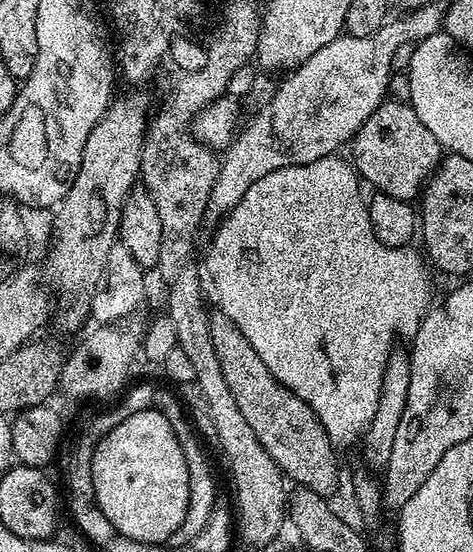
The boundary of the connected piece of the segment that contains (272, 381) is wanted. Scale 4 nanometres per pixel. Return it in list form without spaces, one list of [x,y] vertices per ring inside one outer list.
[[[220,311],[210,312],[209,326],[215,355],[219,355],[219,367],[223,367],[223,379],[227,379],[235,403],[239,403],[239,411],[243,411],[243,419],[247,419],[251,431],[255,431],[255,439],[263,443],[267,455],[275,459],[282,474],[292,484],[294,481],[294,486],[329,495],[337,485],[338,450],[331,443],[323,423],[319,423],[315,411],[267,371],[267,363],[255,355],[255,347],[247,343],[243,331],[235,327],[229,316]]]

